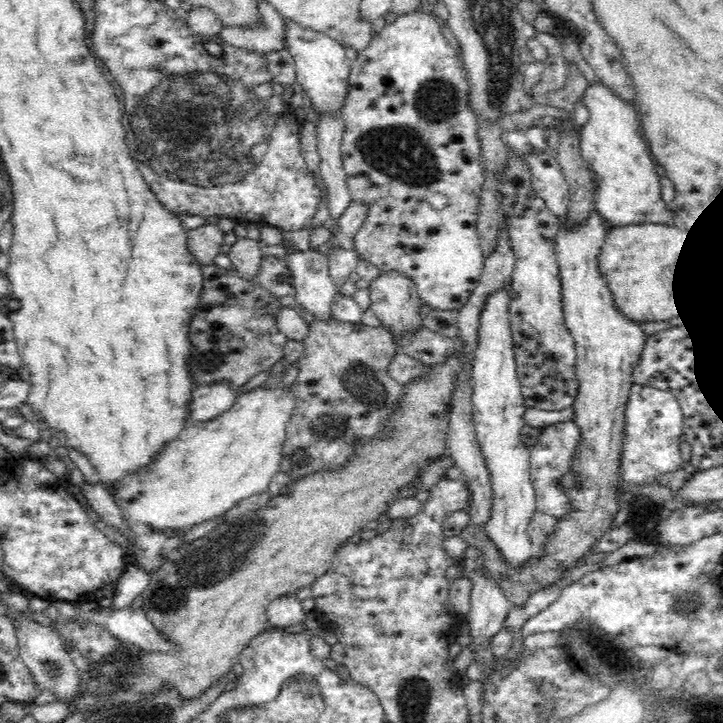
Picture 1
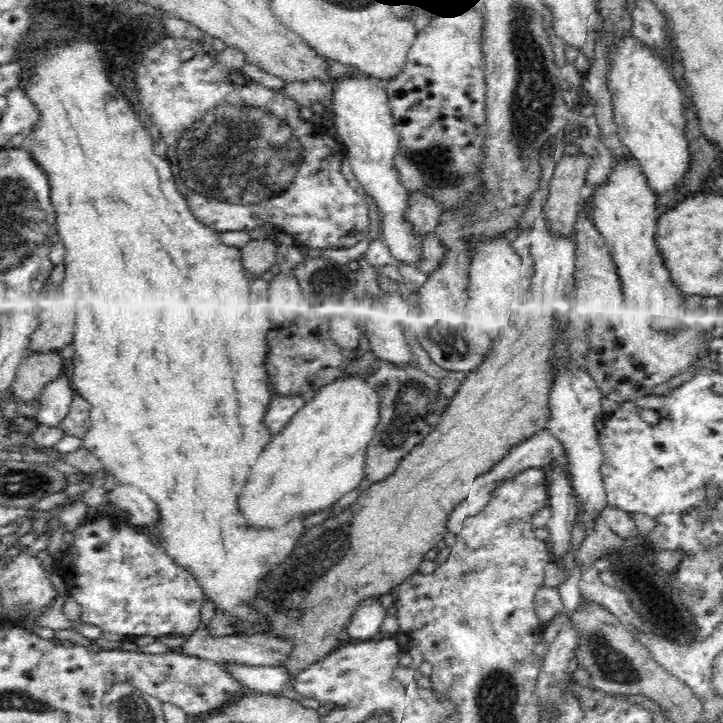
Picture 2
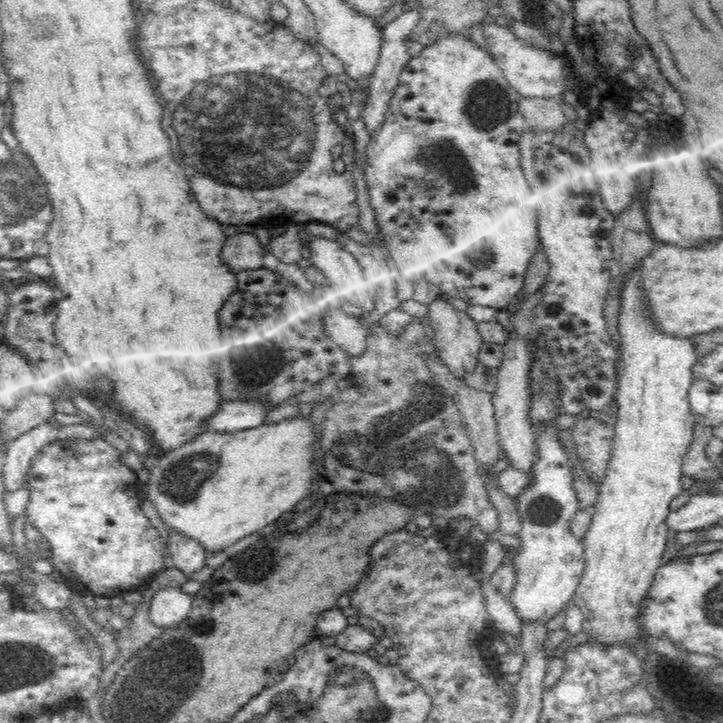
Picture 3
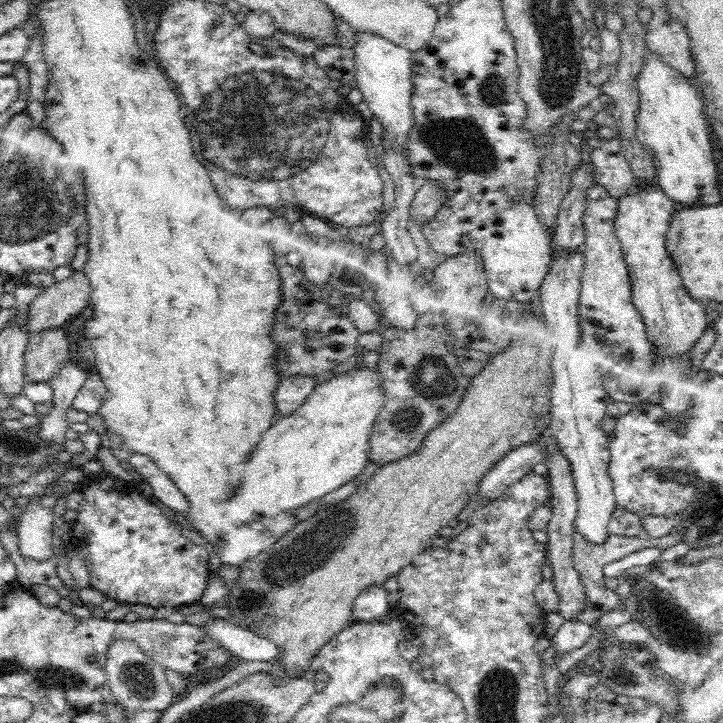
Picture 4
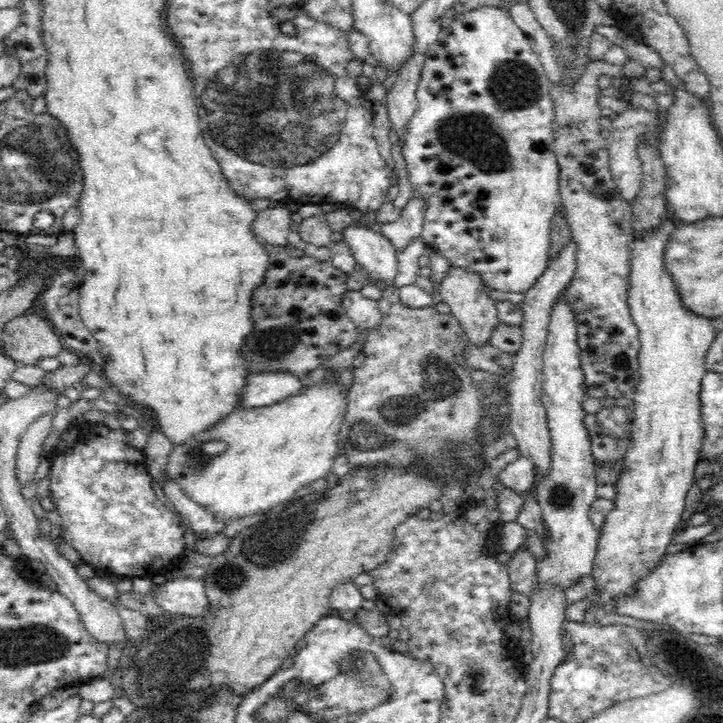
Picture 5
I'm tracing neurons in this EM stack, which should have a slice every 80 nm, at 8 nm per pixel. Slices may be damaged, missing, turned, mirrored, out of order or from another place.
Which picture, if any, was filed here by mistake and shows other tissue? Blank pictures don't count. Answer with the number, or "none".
none

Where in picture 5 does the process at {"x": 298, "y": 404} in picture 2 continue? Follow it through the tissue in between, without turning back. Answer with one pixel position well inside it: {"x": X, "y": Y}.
{"x": 263, "y": 390}

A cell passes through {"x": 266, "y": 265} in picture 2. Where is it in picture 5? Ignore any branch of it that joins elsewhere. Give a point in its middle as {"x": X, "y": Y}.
{"x": 273, "y": 226}

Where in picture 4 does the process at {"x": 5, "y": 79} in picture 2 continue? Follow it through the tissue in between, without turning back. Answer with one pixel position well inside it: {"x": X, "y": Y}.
{"x": 12, "y": 47}

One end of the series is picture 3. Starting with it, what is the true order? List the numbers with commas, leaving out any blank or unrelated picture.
3, 5, 1, 4, 2

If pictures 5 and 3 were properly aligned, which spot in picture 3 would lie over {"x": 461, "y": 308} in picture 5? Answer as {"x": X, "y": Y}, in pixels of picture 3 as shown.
{"x": 443, "y": 325}

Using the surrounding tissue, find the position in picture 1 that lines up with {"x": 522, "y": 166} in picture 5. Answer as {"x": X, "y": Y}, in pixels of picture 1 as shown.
{"x": 449, "y": 181}

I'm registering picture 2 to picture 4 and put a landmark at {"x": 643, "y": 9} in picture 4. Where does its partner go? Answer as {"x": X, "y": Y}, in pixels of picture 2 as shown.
{"x": 621, "y": 8}

